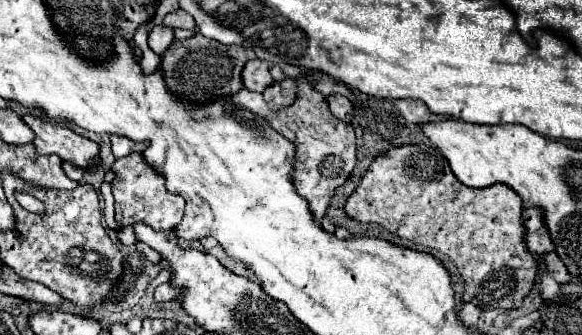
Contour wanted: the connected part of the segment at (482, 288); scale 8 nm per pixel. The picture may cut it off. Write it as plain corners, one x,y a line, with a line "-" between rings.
404,144
376,156
376,160
364,172
356,190
346,200
344,210
350,218
358,222
376,222
400,238
430,248
436,246
438,252
448,254
448,258
456,264
456,270
466,286
462,300
472,302
474,298
474,304
482,310
518,308
522,306
522,298
534,286
538,266
536,266
536,258
526,250
526,244
522,242
522,234
524,234
522,200
518,198
518,194
514,194
514,190
502,184
494,184
488,188
464,186
462,182
456,180
456,176
448,166
448,160
438,148
424,144
418,146

